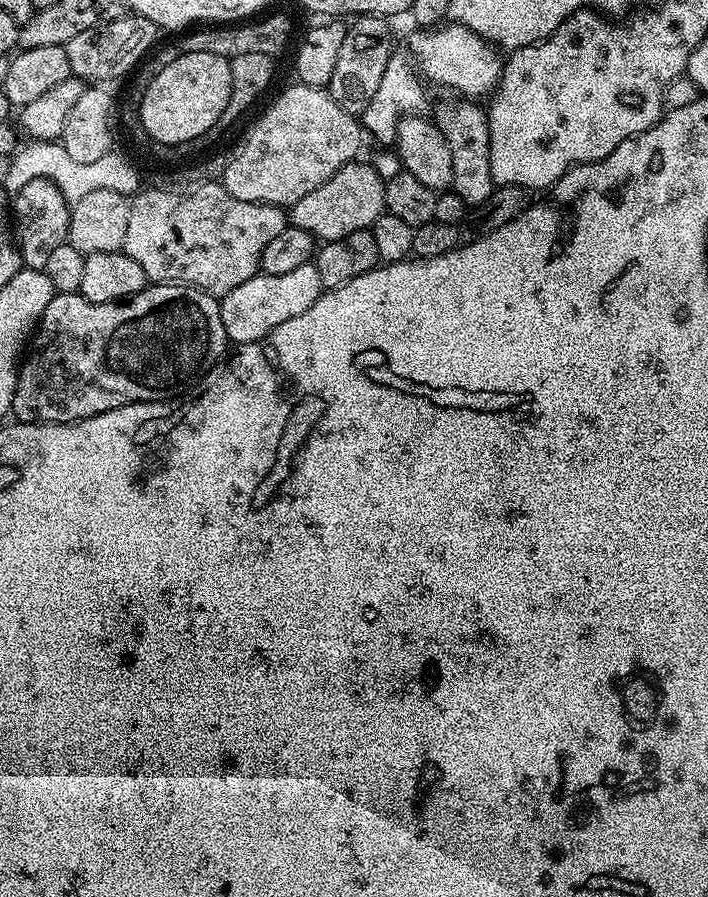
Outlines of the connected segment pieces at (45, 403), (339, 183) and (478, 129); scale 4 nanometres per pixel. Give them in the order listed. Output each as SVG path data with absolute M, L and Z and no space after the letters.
M149 283L148 287L143 288L138 294L129 296L127 300L117 300L115 304L90 302L85 296L80 295L79 291L56 292L50 306L46 306L40 323L31 337L30 347L19 365L11 415L21 424L73 424L75 420L85 420L91 416L102 414L106 410L114 410L118 406L147 404L153 400L170 400L177 394L187 393L205 372L209 372L214 365L225 359L224 347L229 347L229 344L228 335L222 326L220 300L208 292L201 292L199 288L187 288L181 284Z
M353 162L342 166L318 190L310 190L306 198L302 198L290 208L290 224L293 228L301 228L310 233L317 241L327 242L346 238L346 234L354 234L363 228L371 229L372 223L384 215L385 177L379 176L368 164Z
M460 102L464 104L444 104L437 110L434 123L440 127L440 133L450 145L450 162L454 166L454 178L451 191L462 198L462 202L475 206L490 198L492 175L490 174L490 126L488 113L476 102Z

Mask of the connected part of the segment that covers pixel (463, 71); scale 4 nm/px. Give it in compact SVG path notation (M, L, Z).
M455 22L445 23L431 30L416 30L408 40L408 48L418 67L428 80L461 92L464 98L487 97L500 82L502 56L493 45L483 40L474 30Z

